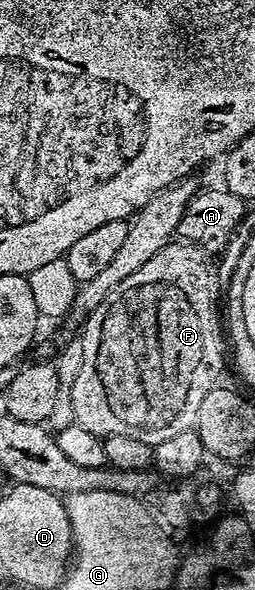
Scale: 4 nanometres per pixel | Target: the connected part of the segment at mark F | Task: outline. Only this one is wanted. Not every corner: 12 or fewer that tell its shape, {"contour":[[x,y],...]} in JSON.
{"contour":[[165,244],[86,317],[74,419],[197,425],[227,355],[216,260]]}

